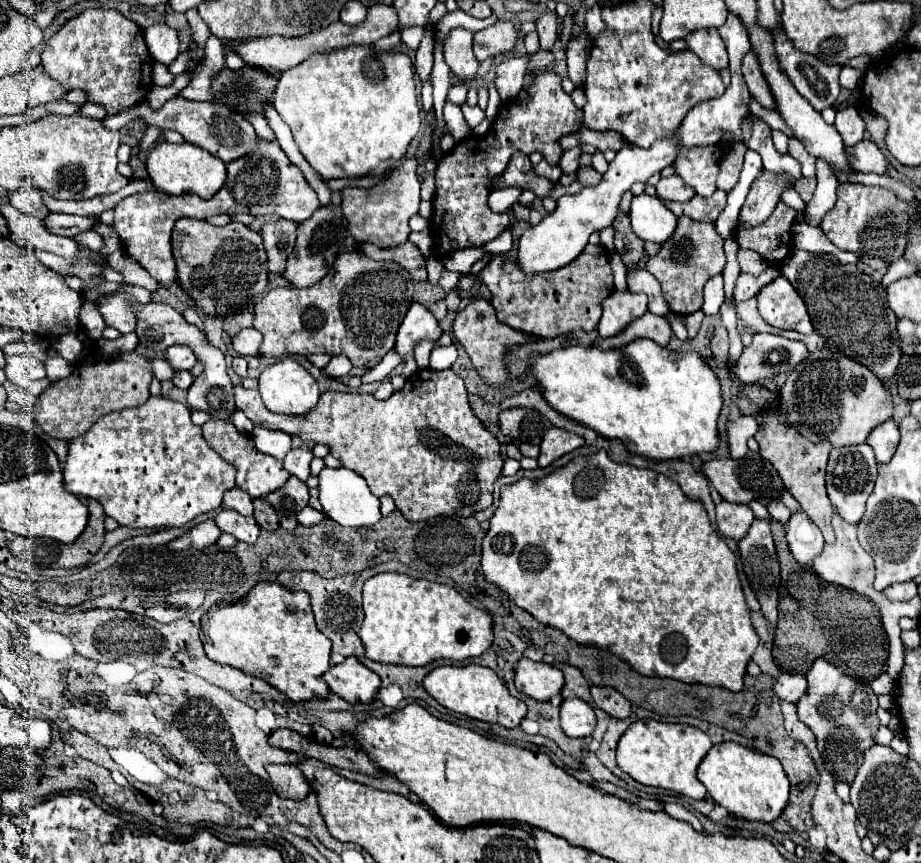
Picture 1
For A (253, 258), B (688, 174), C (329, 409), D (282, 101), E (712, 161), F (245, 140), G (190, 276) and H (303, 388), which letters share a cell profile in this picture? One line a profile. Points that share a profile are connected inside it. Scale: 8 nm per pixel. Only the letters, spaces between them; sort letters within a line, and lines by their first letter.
A G
B E
C
D
F
H

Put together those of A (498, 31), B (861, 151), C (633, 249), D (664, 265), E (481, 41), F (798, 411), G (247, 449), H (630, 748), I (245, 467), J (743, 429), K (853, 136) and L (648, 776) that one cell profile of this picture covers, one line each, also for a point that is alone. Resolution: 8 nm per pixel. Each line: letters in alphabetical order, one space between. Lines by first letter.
A E
B
C
D
F
G I
H L
J
K

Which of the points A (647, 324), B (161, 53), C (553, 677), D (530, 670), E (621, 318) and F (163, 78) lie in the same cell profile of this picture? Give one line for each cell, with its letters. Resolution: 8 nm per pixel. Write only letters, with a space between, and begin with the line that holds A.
A
B
C D
E
F

